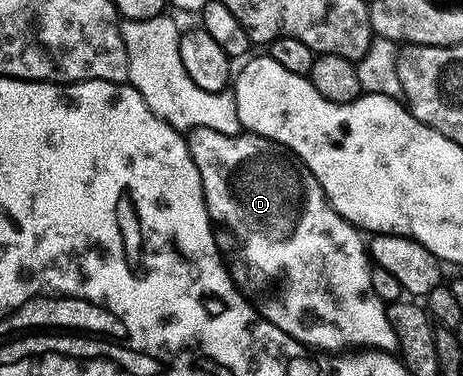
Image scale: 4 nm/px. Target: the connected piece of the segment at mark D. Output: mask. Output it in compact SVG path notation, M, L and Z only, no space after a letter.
M197 127L186 136L186 141L187 151L197 165L197 173L201 173L203 196L205 197L207 211L211 214L211 222L222 234L224 231L231 238L227 243L227 247L225 243L225 259L229 264L231 278L234 279L236 287L250 299L251 306L263 318L268 319L273 325L277 325L277 329L281 329L289 337L293 337L298 343L303 344L304 347L312 348L319 353L343 353L348 349L394 352L397 348L397 337L393 333L393 327L389 325L387 320L387 307L377 297L377 293L373 293L373 285L371 284L372 264L369 262L369 253L365 248L365 239L362 239L364 236L361 234L360 228L356 227L354 223L342 219L331 208L331 204L327 202L322 189L319 188L319 182L309 173L300 170L294 162L291 164L283 156L286 154L271 140L254 133L226 135L225 133L217 133L213 129Z

